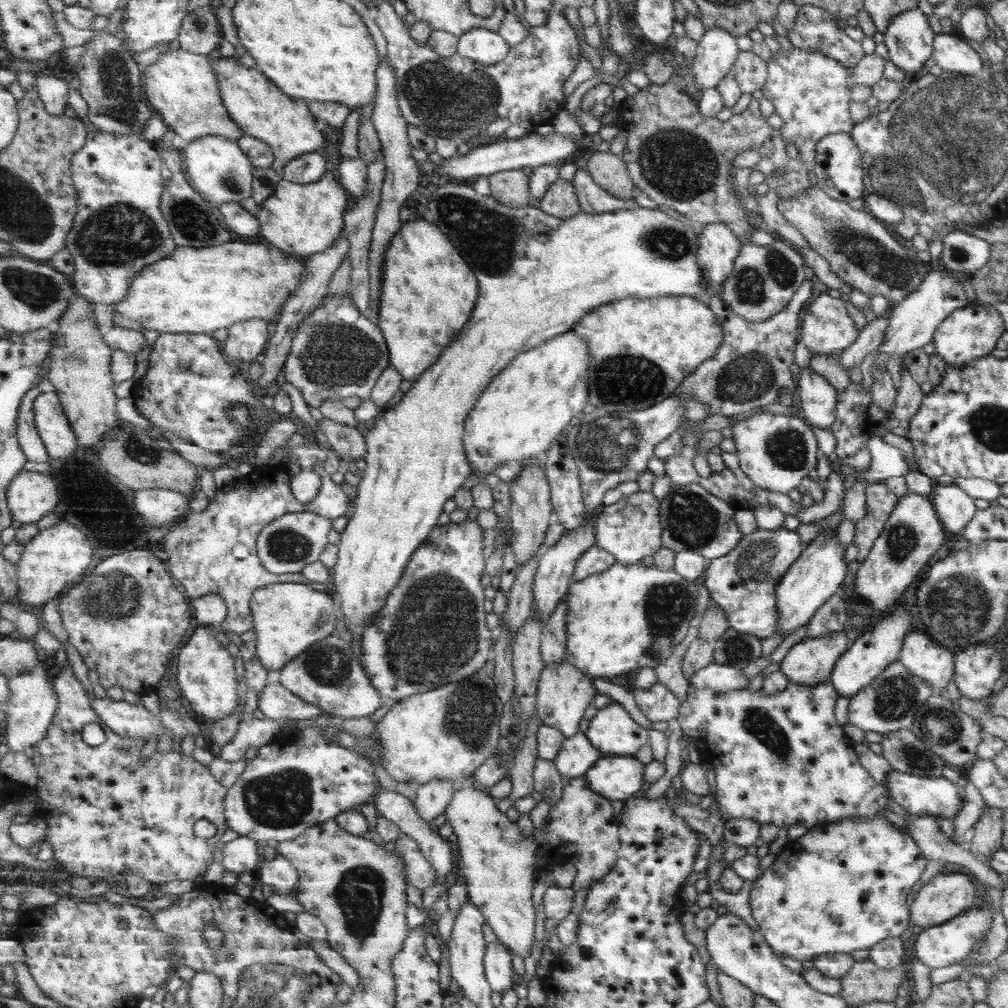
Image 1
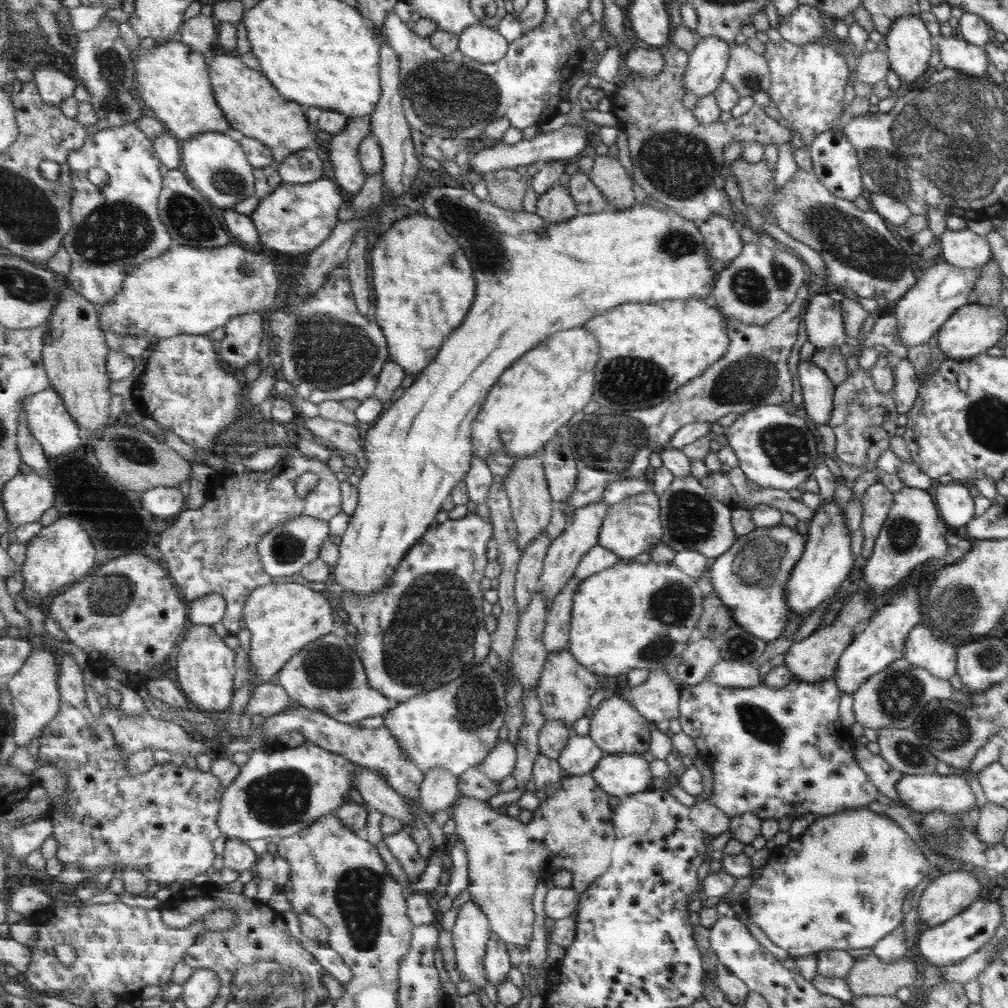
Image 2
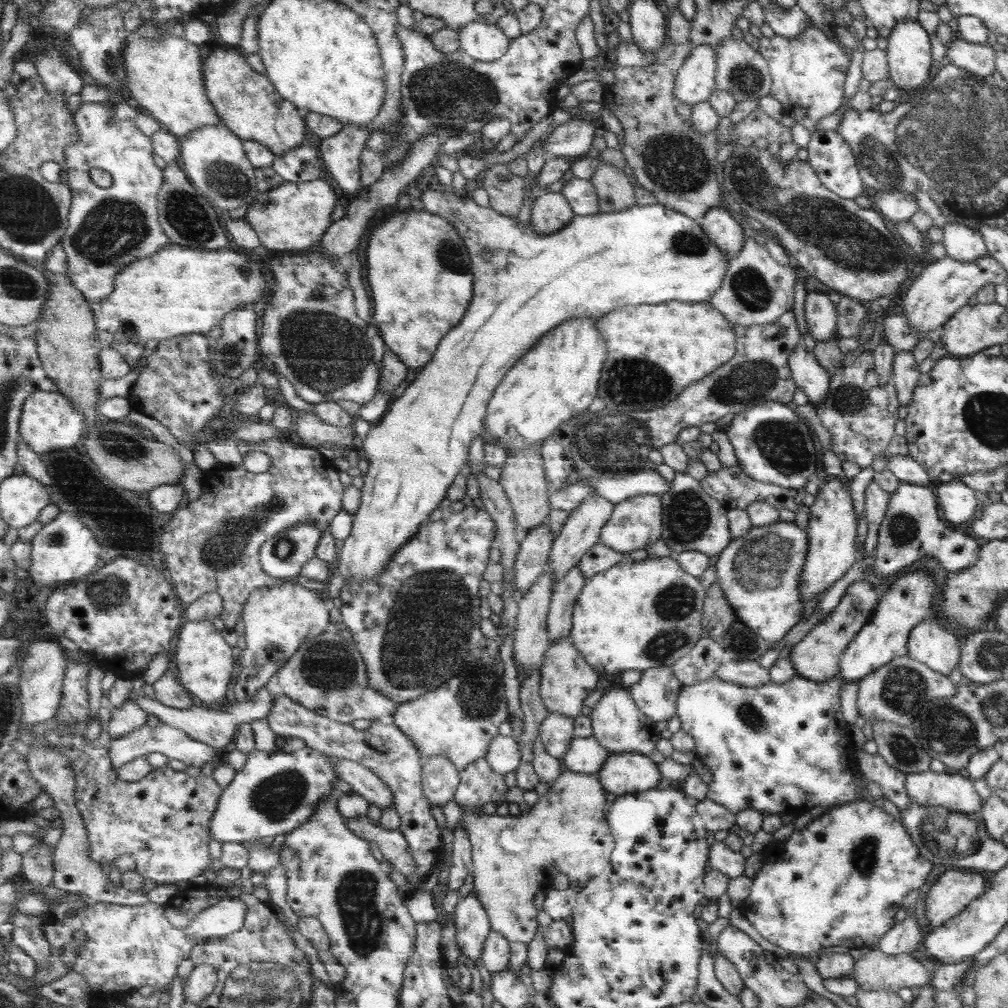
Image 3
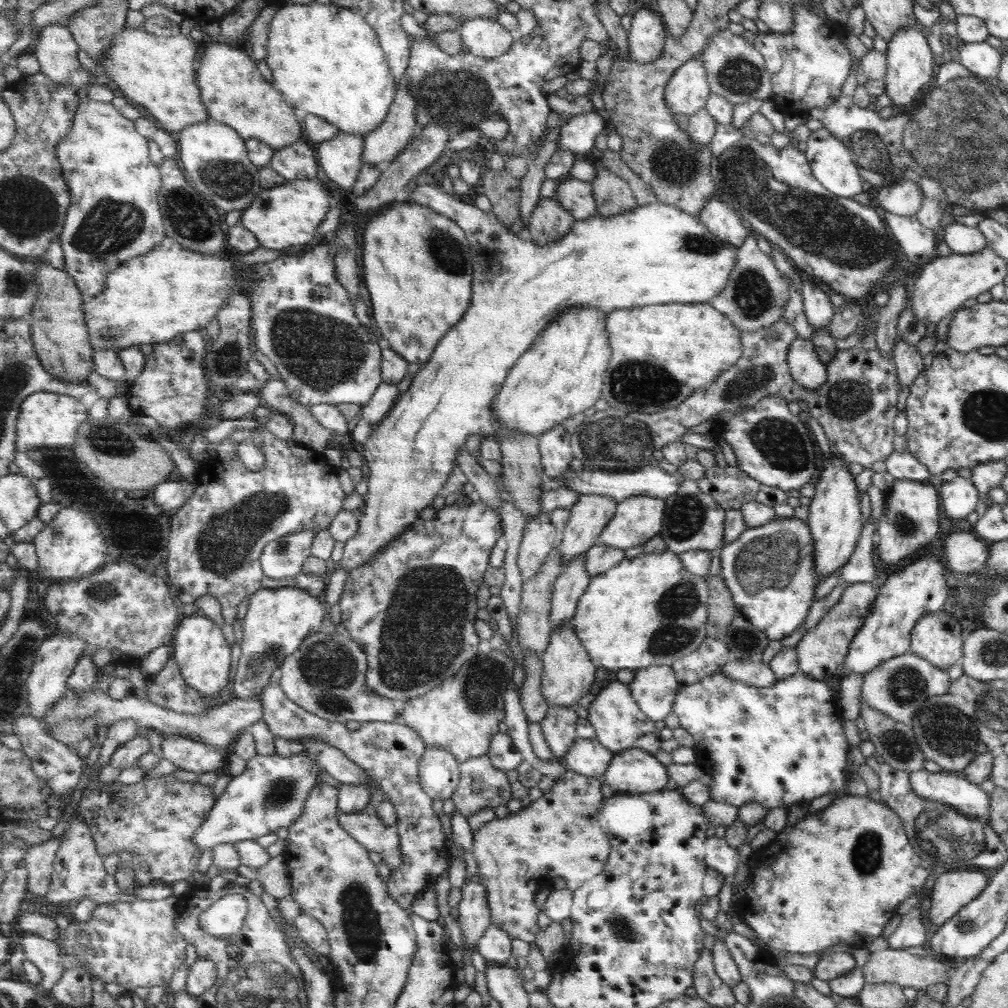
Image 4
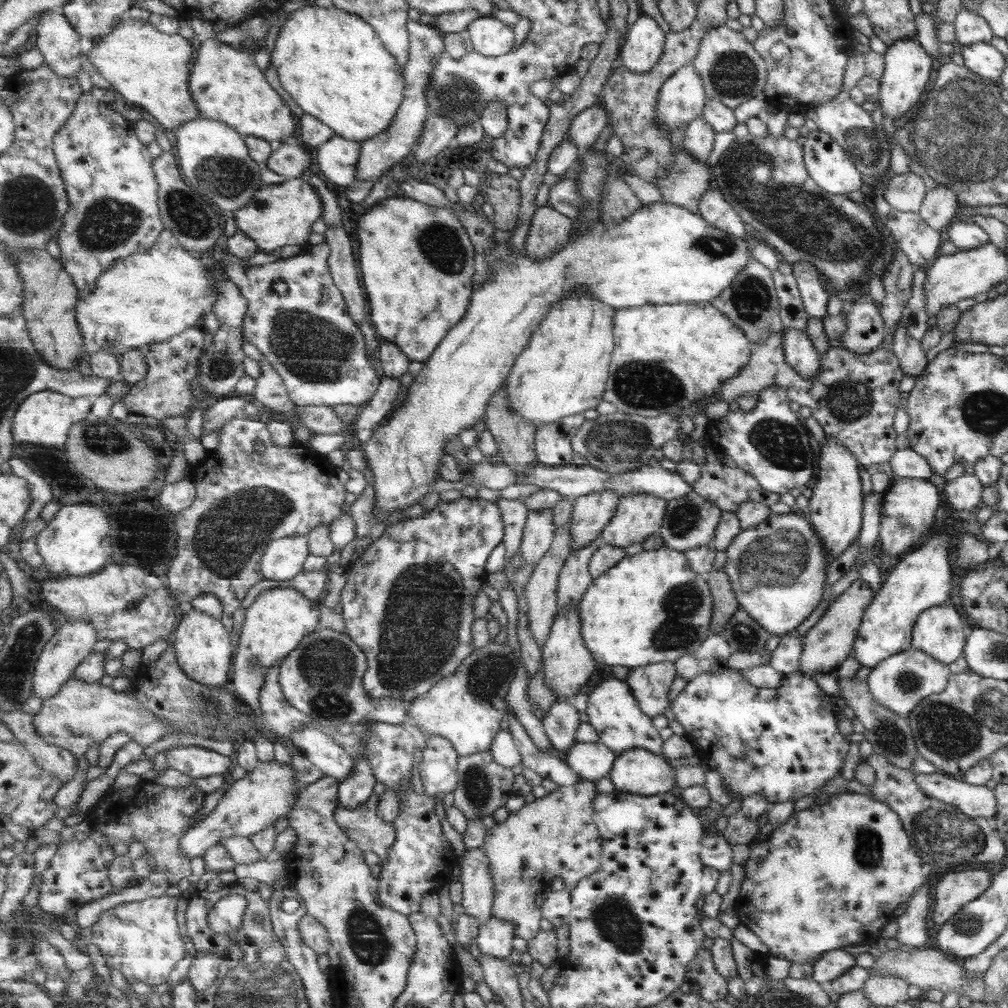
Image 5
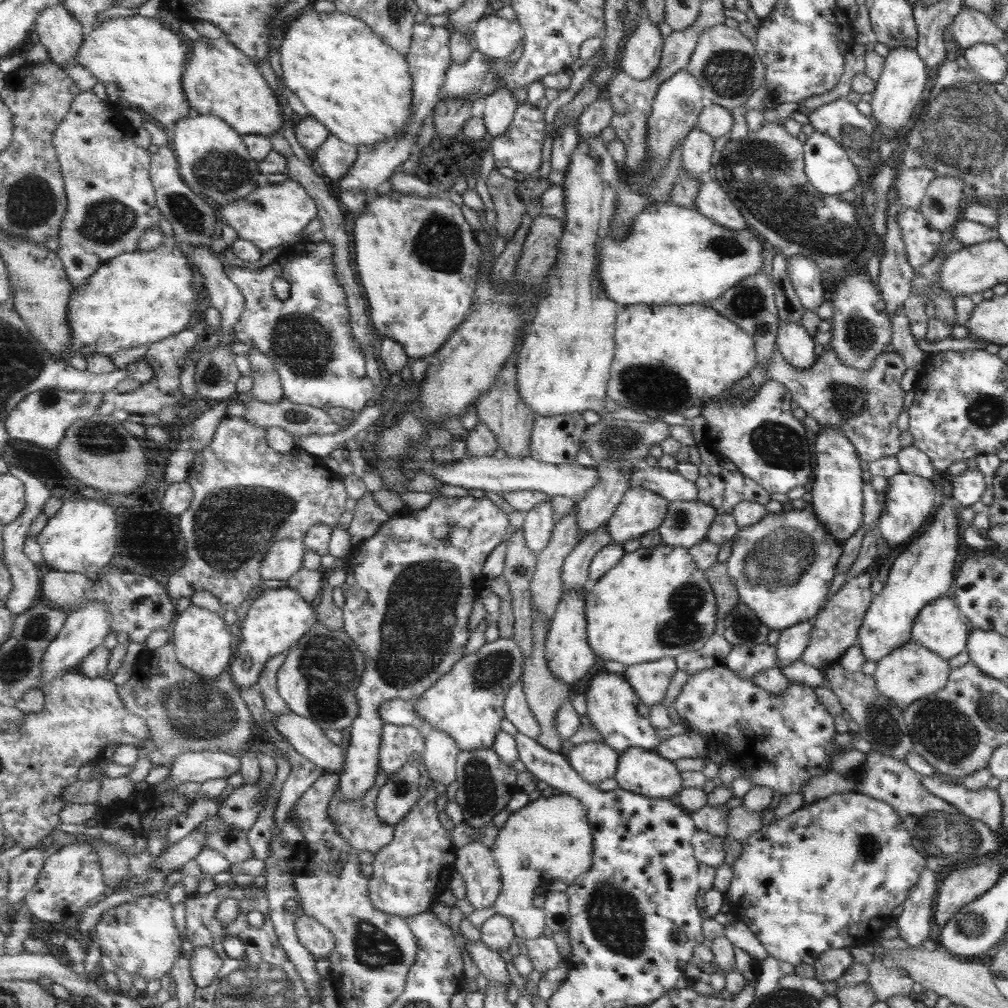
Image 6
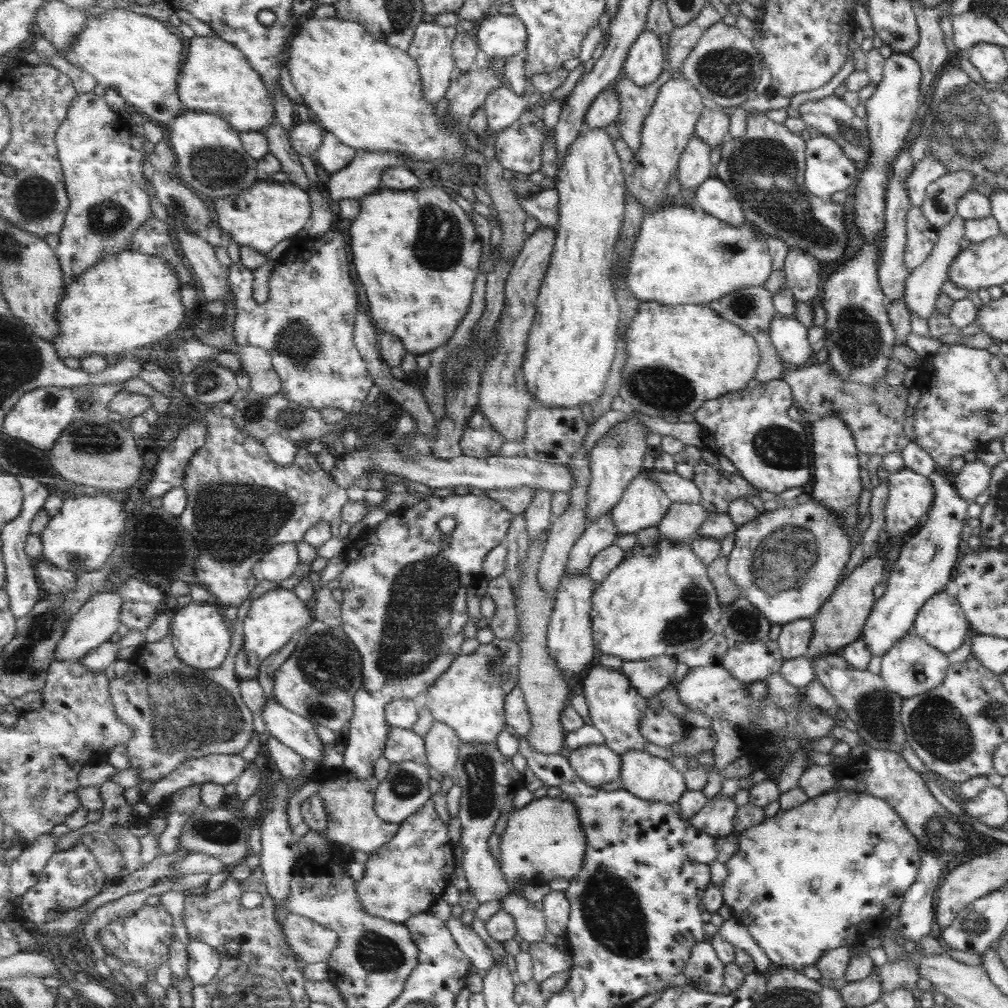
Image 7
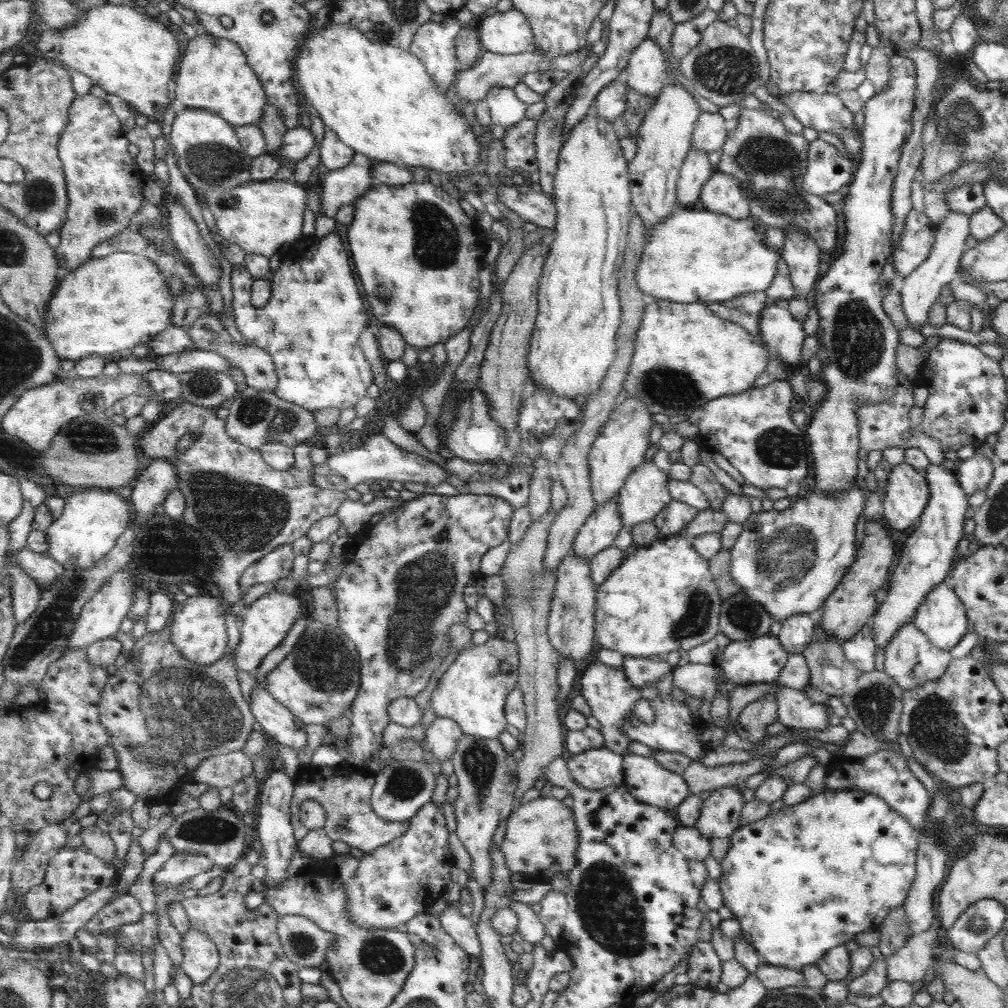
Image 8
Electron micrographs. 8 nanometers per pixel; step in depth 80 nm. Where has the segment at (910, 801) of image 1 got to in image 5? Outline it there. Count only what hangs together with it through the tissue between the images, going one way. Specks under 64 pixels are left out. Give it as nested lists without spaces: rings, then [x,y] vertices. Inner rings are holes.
[[[915,773],[915,784],[928,797],[954,806],[969,817],[994,818],[996,800],[991,789],[985,785],[973,786],[960,777],[943,773]]]

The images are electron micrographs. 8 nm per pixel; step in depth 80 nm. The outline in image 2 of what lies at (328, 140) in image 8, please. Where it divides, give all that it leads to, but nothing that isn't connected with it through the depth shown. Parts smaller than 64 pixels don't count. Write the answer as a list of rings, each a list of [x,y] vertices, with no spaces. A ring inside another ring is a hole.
[[[371,114],[358,116],[326,143],[335,180],[349,197],[356,195],[367,180],[358,150],[371,133]]]

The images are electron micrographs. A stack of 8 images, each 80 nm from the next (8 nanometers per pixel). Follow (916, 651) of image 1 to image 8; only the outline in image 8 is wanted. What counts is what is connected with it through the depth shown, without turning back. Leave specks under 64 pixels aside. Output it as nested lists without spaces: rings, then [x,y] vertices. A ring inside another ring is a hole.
[[[943,582],[927,591],[910,621],[933,646],[947,652],[969,631],[961,601]]]

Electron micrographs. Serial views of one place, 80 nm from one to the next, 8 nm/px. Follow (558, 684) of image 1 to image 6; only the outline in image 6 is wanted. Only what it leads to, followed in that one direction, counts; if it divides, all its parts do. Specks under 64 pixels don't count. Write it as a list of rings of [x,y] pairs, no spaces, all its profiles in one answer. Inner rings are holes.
[[[583,591],[564,592],[557,612],[552,618],[548,639],[546,642],[546,656],[549,658],[551,670],[565,684],[573,687],[585,674],[595,666],[597,654],[591,648],[588,639],[588,622],[586,615],[586,593]]]

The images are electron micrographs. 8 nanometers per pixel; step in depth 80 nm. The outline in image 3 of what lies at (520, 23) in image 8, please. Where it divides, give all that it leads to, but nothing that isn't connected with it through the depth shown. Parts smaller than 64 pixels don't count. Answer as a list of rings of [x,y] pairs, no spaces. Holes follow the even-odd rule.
[[[469,23],[459,31],[465,55],[482,62],[499,60],[510,50],[512,38],[495,23]]]

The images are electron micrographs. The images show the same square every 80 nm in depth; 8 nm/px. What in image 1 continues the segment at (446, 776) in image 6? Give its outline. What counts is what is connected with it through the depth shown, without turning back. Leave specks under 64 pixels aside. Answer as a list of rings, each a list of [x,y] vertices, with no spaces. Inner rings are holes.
[[[435,779],[418,786],[415,804],[419,814],[428,822],[446,814],[457,788],[447,779]]]

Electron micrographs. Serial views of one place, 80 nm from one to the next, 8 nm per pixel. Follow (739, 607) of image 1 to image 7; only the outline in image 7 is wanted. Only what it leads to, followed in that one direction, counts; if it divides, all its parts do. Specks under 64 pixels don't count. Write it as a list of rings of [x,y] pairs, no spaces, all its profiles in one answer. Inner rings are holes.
[[[809,495],[809,498],[795,506],[788,508],[777,508],[770,511],[763,511],[759,513],[759,516],[755,516],[750,521],[744,522],[742,525],[737,526],[737,530],[734,532],[734,544],[730,554],[726,557],[726,573],[730,576],[730,579],[735,583],[735,586],[739,589],[740,596],[747,599],[759,612],[764,616],[765,620],[771,624],[785,624],[786,622],[795,619],[812,619],[815,616],[815,612],[819,610],[819,607],[828,599],[831,592],[834,591],[837,586],[838,580],[842,576],[843,568],[847,563],[850,556],[849,547],[849,535],[843,528],[843,525],[836,519],[836,516],[818,500],[815,500]]]

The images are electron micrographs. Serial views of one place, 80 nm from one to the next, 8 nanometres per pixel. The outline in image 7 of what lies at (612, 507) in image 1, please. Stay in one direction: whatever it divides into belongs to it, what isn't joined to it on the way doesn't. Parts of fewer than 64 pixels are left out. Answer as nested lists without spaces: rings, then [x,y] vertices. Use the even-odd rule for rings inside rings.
[[[645,470],[631,482],[611,513],[620,534],[637,534],[639,530],[657,527],[673,503]]]

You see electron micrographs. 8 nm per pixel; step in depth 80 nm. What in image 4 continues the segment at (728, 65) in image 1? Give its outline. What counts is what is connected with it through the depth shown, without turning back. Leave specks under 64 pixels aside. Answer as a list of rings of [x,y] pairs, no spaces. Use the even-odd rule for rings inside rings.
[[[698,56],[675,72],[674,79],[666,88],[666,101],[670,109],[674,114],[689,117],[704,106],[709,95],[707,71]]]

